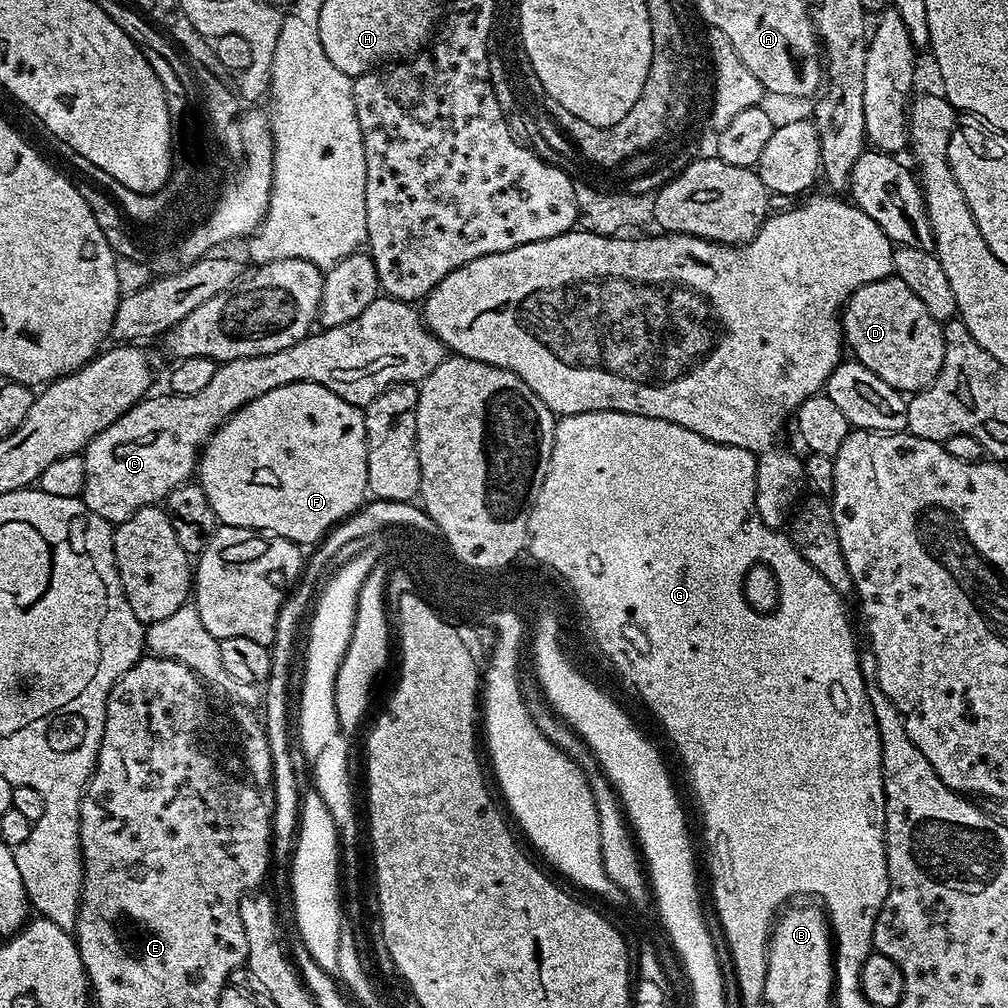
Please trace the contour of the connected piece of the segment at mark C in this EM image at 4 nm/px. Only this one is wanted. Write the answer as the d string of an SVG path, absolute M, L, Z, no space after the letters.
M380 294L352 321L313 331L294 346L286 346L286 350L223 361L214 378L210 378L209 384L198 390L198 394L152 394L139 400L84 449L84 504L94 510L98 518L106 518L115 526L139 508L167 501L179 484L189 483L198 465L190 464L192 472L178 476L184 458L180 456L182 448L174 446L180 442L176 440L176 426L188 426L188 410L200 410L200 396L204 396L204 402L208 396L244 396L246 402L240 402L240 407L234 404L236 412L254 398L278 390L278 386L310 382L326 386L346 402L366 406L391 384L424 380L445 360L446 349L444 343L428 331L423 315L412 308L415 307L407 300L393 300L391 296Z

